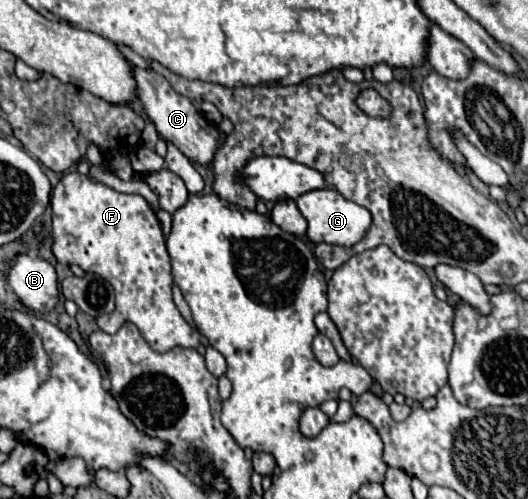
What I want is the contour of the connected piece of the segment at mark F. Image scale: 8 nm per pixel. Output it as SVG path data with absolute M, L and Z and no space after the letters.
M70 172L64 174L62 180L54 186L50 206L52 206L52 236L54 236L52 252L56 260L62 266L76 264L86 272L102 276L112 284L116 292L116 310L110 316L98 318L98 326L104 332L114 334L124 322L132 322L138 326L140 334L156 352L166 352L174 346L184 346L184 348L200 346L200 334L182 318L180 310L172 300L174 278L172 278L172 264L168 260L166 240L162 236L162 228L154 210L148 206L148 202L142 196L120 194L108 188L106 184L96 182L84 174Z

